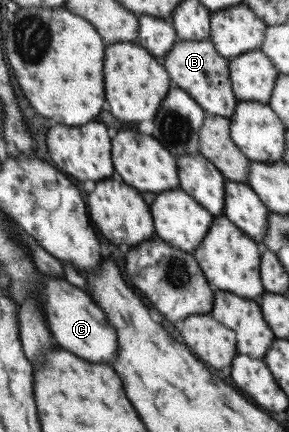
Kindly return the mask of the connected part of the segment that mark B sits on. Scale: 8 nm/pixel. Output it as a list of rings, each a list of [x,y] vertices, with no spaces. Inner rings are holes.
[[[177,40],[165,55],[162,66],[168,73],[171,84],[185,91],[207,115],[228,117],[232,114],[237,100],[230,87],[228,61],[207,40]]]

